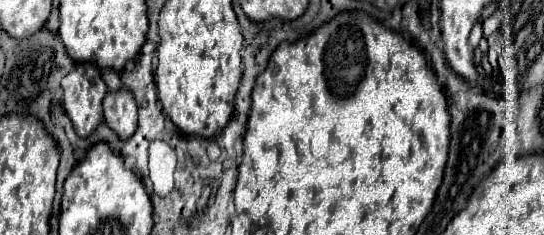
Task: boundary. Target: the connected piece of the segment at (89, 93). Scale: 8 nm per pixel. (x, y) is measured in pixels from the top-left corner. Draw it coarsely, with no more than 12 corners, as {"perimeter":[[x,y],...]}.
{"perimeter":[[77,63],[61,79],[63,109],[87,137],[101,121],[101,69]]}

